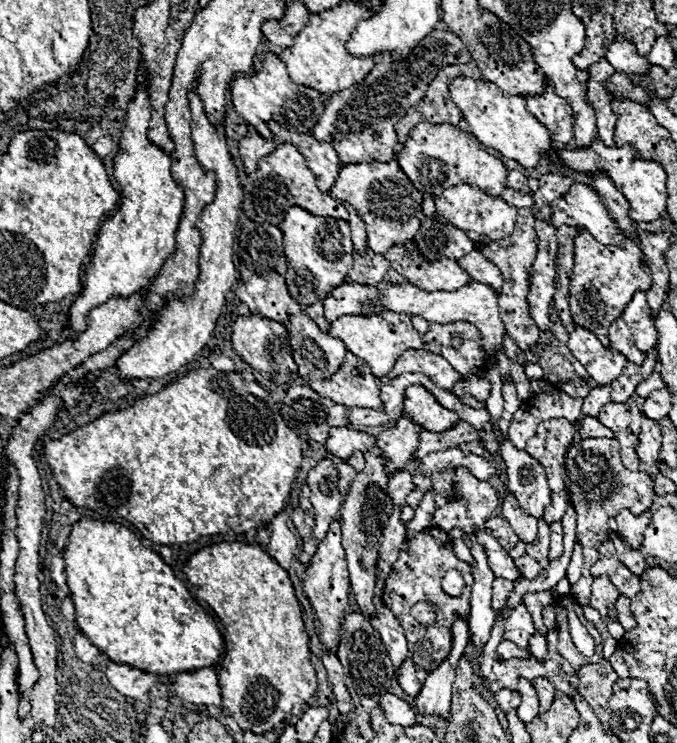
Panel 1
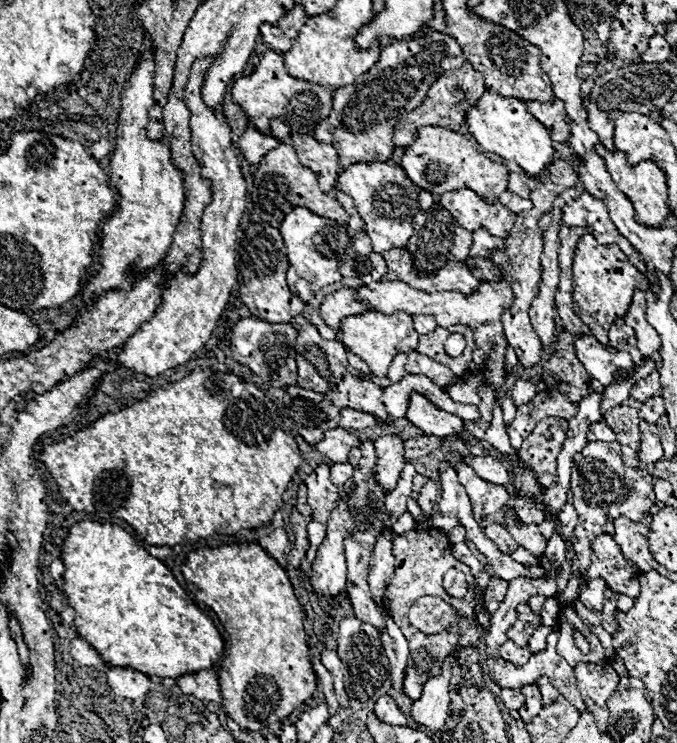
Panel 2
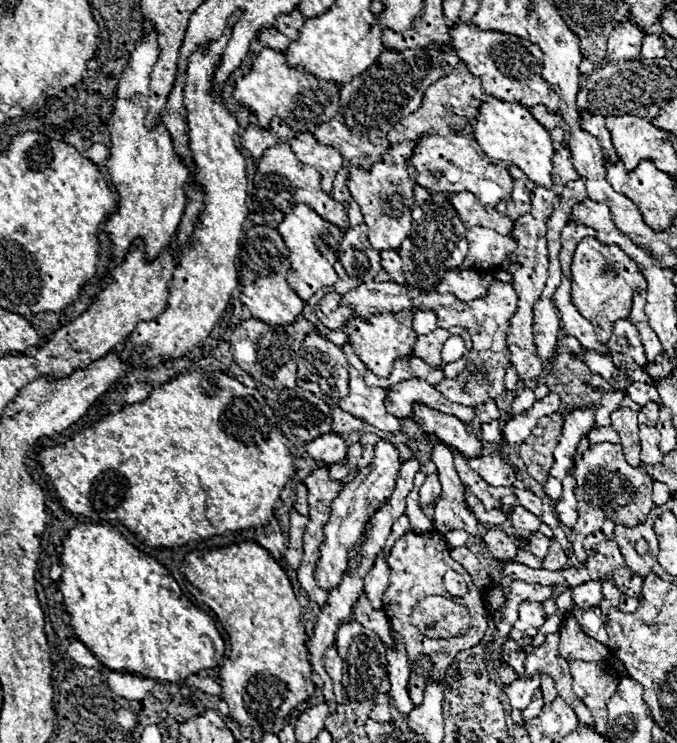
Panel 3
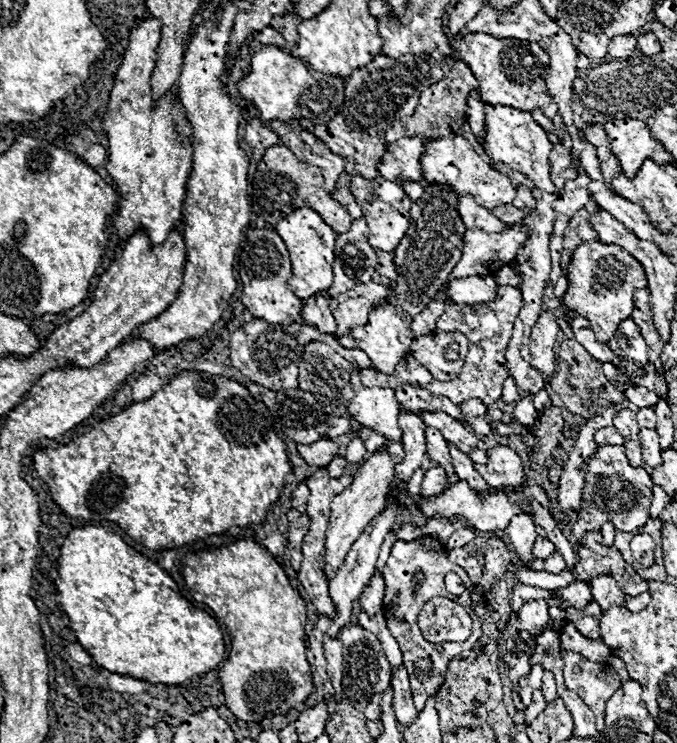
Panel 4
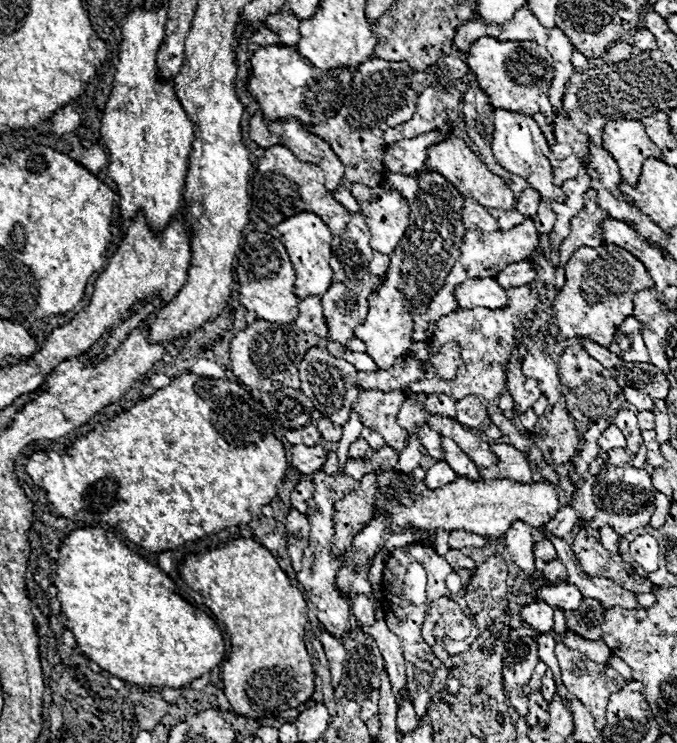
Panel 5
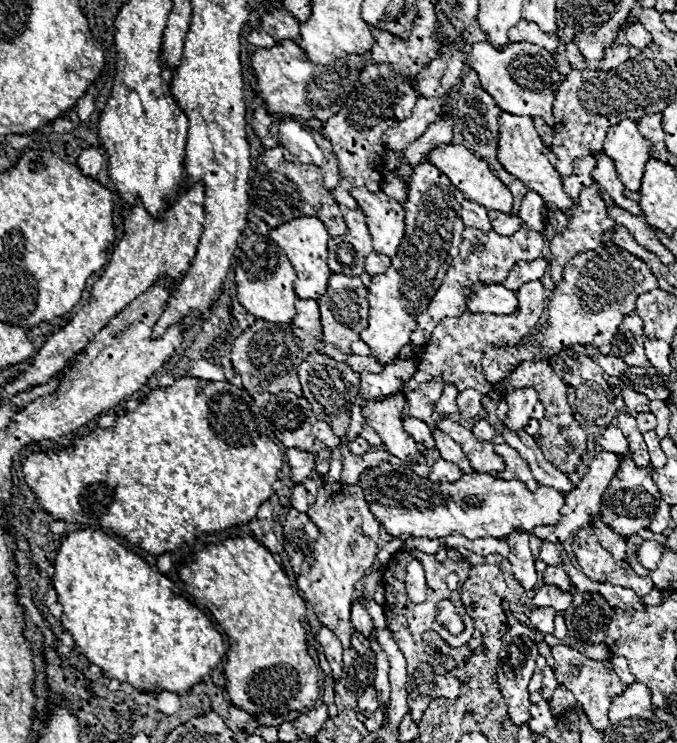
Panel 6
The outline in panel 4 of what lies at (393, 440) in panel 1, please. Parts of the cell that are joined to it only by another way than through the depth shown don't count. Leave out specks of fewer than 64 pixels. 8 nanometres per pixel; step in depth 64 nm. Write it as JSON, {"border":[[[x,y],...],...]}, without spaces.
{"border":[[[380,448],[358,468],[354,476],[354,484],[346,488],[342,494],[338,494],[330,504],[332,516],[330,516],[330,528],[326,532],[326,576],[328,578],[334,578],[336,570],[346,558],[346,552],[350,550],[354,540],[364,532],[366,524],[370,524],[370,520],[386,508],[386,492],[392,480],[394,480],[394,462],[386,454],[386,450]]]}

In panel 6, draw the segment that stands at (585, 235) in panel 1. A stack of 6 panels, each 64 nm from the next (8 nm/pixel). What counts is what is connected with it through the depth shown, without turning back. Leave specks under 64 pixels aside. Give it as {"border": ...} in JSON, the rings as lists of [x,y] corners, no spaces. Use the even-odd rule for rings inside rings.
{"border":[[[608,246],[608,258],[598,256],[596,252],[578,254],[564,268],[562,282],[558,282],[550,294],[550,302],[548,302],[550,330],[534,332],[534,336],[530,336],[528,342],[520,342],[516,346],[508,344],[506,356],[512,354],[512,358],[516,360],[514,364],[508,362],[506,366],[502,366],[502,362],[498,362],[498,350],[504,348],[502,344],[488,346],[482,356],[484,378],[486,380],[504,378],[506,370],[510,372],[514,366],[518,366],[524,360],[546,360],[552,364],[562,350],[572,348],[576,344],[592,346],[598,348],[602,354],[610,354],[612,338],[622,322],[622,316],[636,310],[636,300],[642,292],[652,292],[656,288],[660,288],[660,284],[652,274],[652,270],[648,268],[648,264],[638,260],[624,248]],[[616,260],[622,260],[622,264],[618,264]]]}

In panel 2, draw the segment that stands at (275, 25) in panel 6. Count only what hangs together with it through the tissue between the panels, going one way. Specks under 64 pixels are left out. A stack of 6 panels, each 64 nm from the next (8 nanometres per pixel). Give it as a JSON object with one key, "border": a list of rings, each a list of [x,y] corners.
{"border":[[[296,4],[286,16],[282,16],[282,18],[278,20],[276,26],[278,26],[288,38],[298,38],[298,32],[300,32],[300,28],[306,24],[306,20],[308,20],[306,12],[302,10],[300,4]]]}

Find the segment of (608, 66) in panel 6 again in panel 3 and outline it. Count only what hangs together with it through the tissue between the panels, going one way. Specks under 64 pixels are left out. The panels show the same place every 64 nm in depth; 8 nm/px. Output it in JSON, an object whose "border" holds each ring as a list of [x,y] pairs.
{"border":[[[630,22],[620,24],[608,38],[608,58],[626,60],[626,58],[638,56],[640,46],[642,46],[642,36],[646,36],[646,34],[640,28],[636,28],[634,24],[630,24]]]}

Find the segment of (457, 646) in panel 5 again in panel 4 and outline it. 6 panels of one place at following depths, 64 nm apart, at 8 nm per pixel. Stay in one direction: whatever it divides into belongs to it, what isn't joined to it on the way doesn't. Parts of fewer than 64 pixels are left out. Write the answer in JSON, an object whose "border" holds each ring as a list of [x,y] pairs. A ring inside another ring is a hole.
{"border":[[[424,536],[422,540],[412,540],[412,542],[396,542],[392,546],[392,552],[390,552],[390,558],[384,566],[384,582],[386,582],[386,592],[384,592],[384,616],[386,616],[386,622],[388,622],[388,628],[392,632],[392,636],[398,640],[400,648],[402,648],[402,654],[404,654],[404,668],[408,672],[408,680],[410,680],[410,690],[412,690],[412,698],[414,698],[414,704],[416,704],[416,710],[422,712],[424,710],[424,704],[426,700],[430,698],[430,694],[434,694],[442,684],[444,684],[444,678],[446,678],[446,666],[448,666],[448,660],[464,650],[468,650],[480,636],[482,636],[482,630],[480,630],[480,620],[478,616],[474,616],[472,612],[472,606],[468,606],[468,594],[466,598],[460,598],[460,596],[454,596],[446,590],[444,586],[444,576],[448,572],[452,572],[454,564],[448,562],[446,558],[446,552],[440,548],[440,544],[430,538],[430,536]],[[420,568],[424,572],[424,584],[420,588],[420,594],[412,596],[412,572]],[[436,596],[444,596],[444,598],[450,598],[450,600],[456,600],[458,604],[462,604],[472,620],[474,620],[474,630],[470,634],[468,640],[464,642],[444,642],[444,644],[430,644],[426,642],[422,636],[420,636],[420,626],[418,626],[418,614],[422,610],[422,606],[430,600],[430,598],[436,598]]]}

